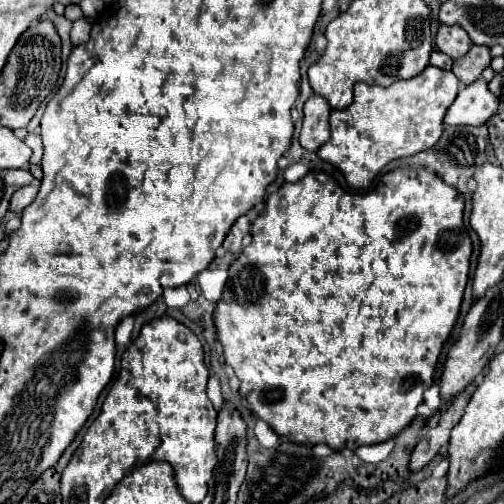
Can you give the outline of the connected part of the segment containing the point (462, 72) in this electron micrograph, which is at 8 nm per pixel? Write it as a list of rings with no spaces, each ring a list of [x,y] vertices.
[[[472,45],[464,57],[454,61],[452,71],[464,85],[470,85],[472,81],[476,81],[482,75],[482,71],[490,65],[490,61],[492,61],[492,57],[490,57],[488,47]]]

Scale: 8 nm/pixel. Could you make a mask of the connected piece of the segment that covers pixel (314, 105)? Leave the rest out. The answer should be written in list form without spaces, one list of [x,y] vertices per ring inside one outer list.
[[[312,95],[304,103],[304,119],[302,119],[302,131],[300,131],[300,145],[306,151],[318,151],[320,145],[324,145],[330,137],[330,105],[324,97]]]

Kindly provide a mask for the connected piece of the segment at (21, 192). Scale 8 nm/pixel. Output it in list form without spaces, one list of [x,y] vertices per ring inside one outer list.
[[[24,185],[24,187],[16,189],[16,193],[12,195],[12,201],[10,201],[10,211],[22,213],[24,207],[34,201],[36,193],[38,193],[38,187],[36,185]]]

